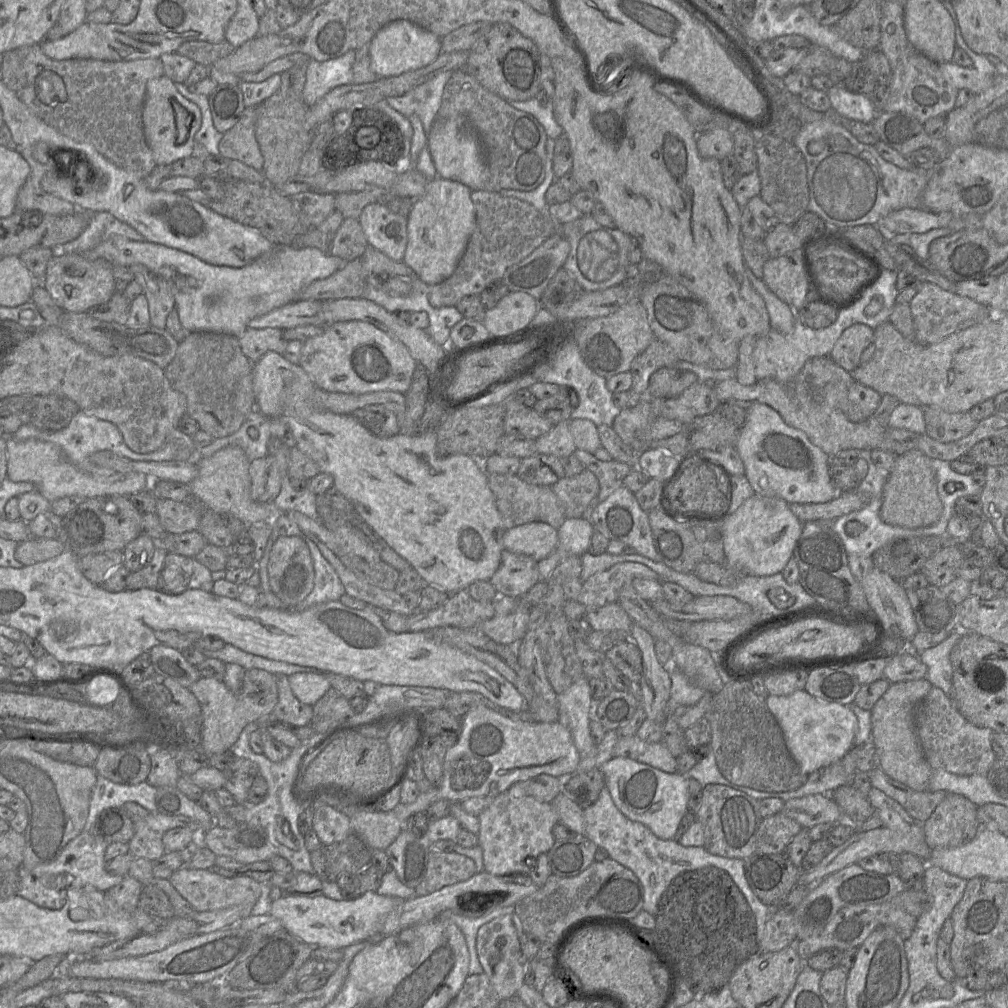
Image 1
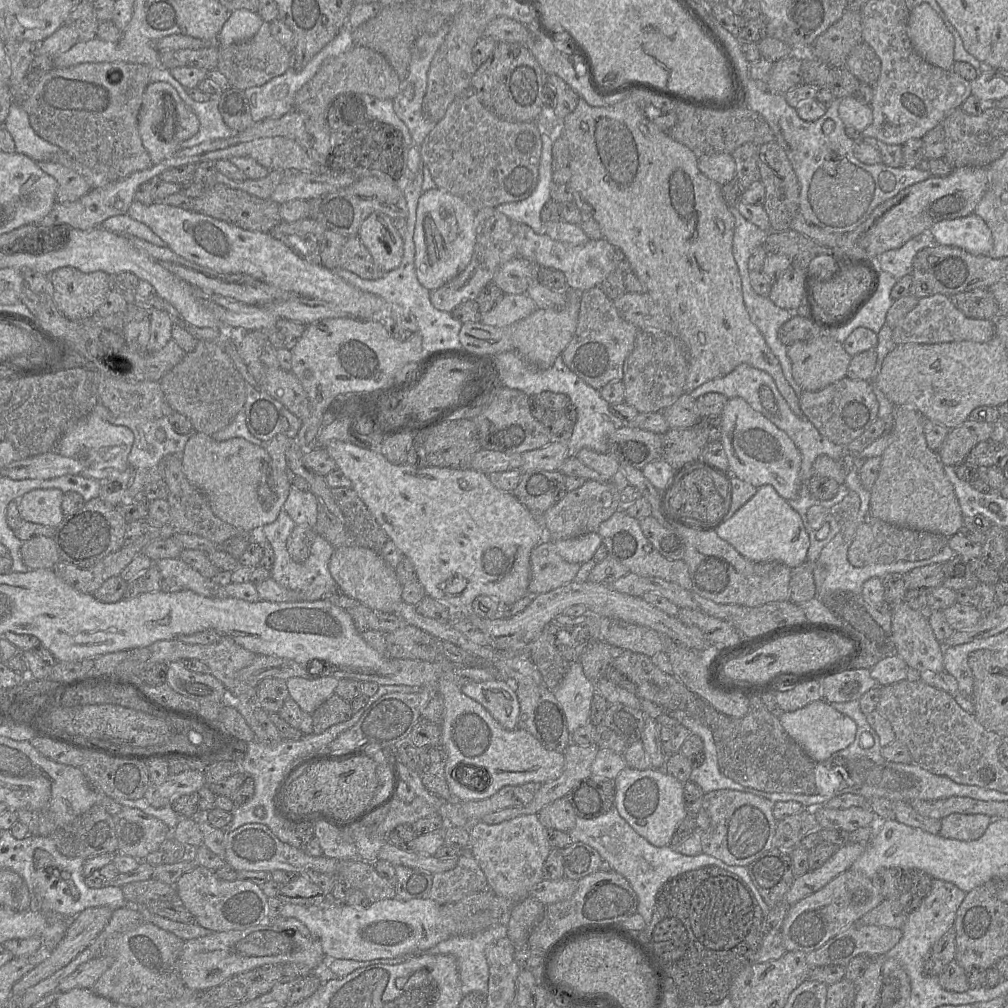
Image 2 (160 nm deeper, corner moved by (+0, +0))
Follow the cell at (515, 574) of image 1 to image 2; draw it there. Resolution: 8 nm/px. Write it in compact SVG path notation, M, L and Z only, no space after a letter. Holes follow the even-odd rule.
M554 542L540 543L531 552L529 594L543 594L573 582L581 564L570 563L558 553Z

